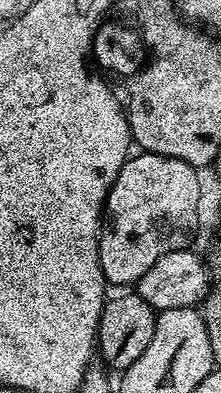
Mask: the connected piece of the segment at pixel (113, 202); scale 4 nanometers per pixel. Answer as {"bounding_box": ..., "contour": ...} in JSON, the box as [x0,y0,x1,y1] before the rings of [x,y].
{"bounding_box":[100,151,200,286],"contour":[[[143,151],[129,156],[122,171],[118,171],[118,179],[108,192],[108,200],[104,203],[104,211],[100,222],[100,266],[105,282],[109,286],[135,286],[137,281],[158,263],[163,253],[189,248],[188,240],[200,221],[200,177],[197,166],[186,163],[182,159],[163,157],[157,153]]]}

